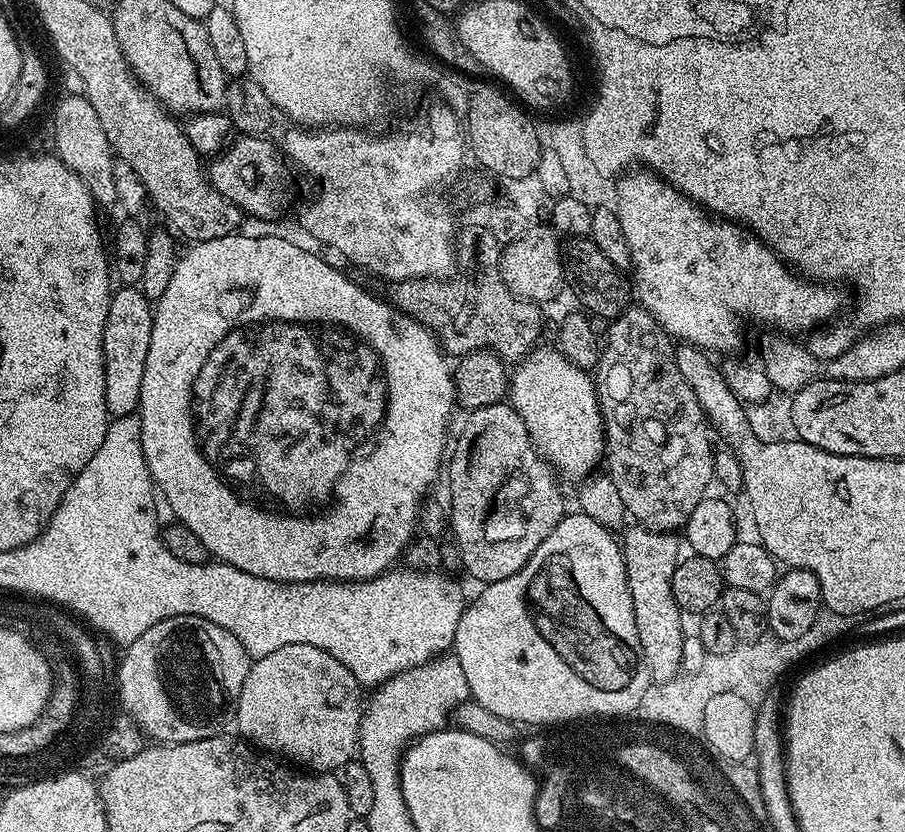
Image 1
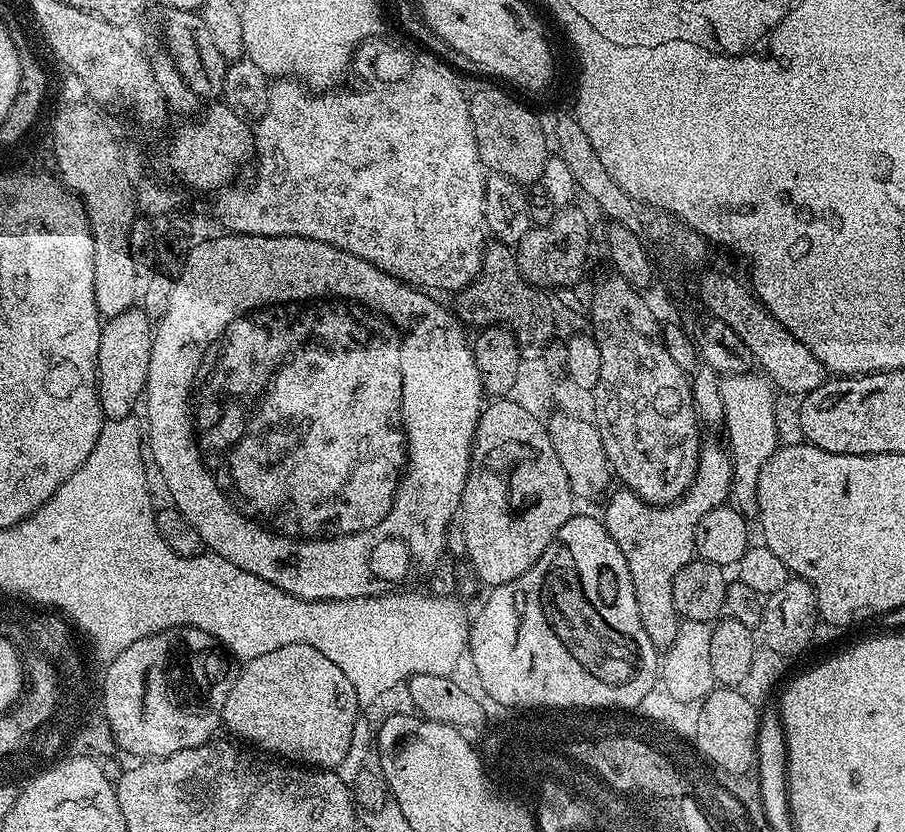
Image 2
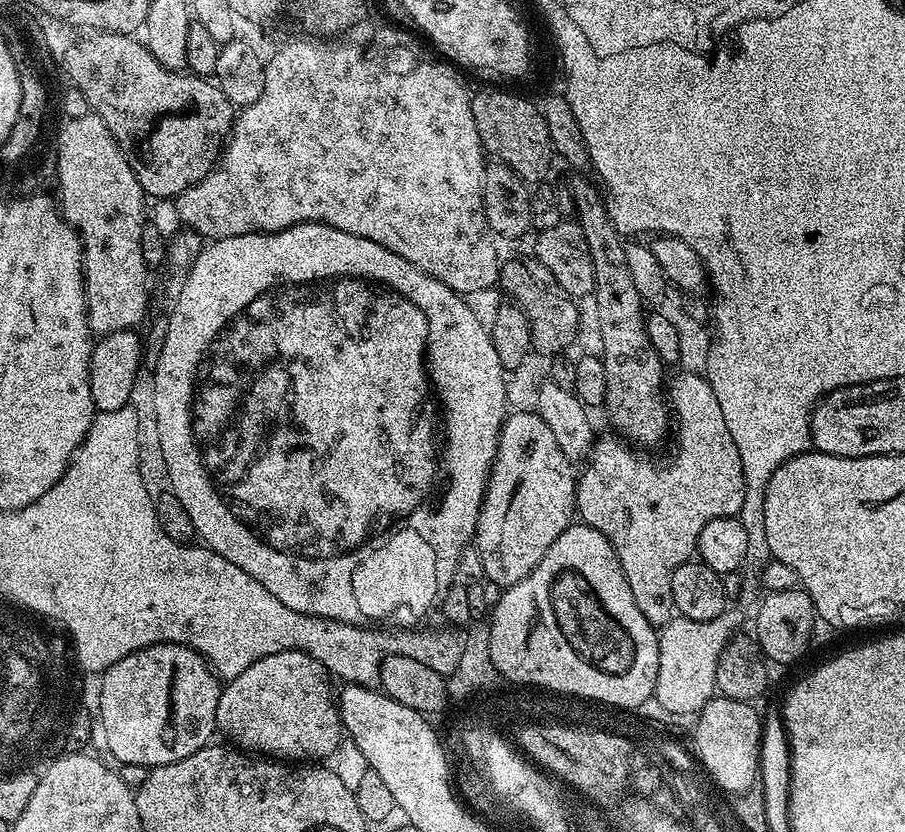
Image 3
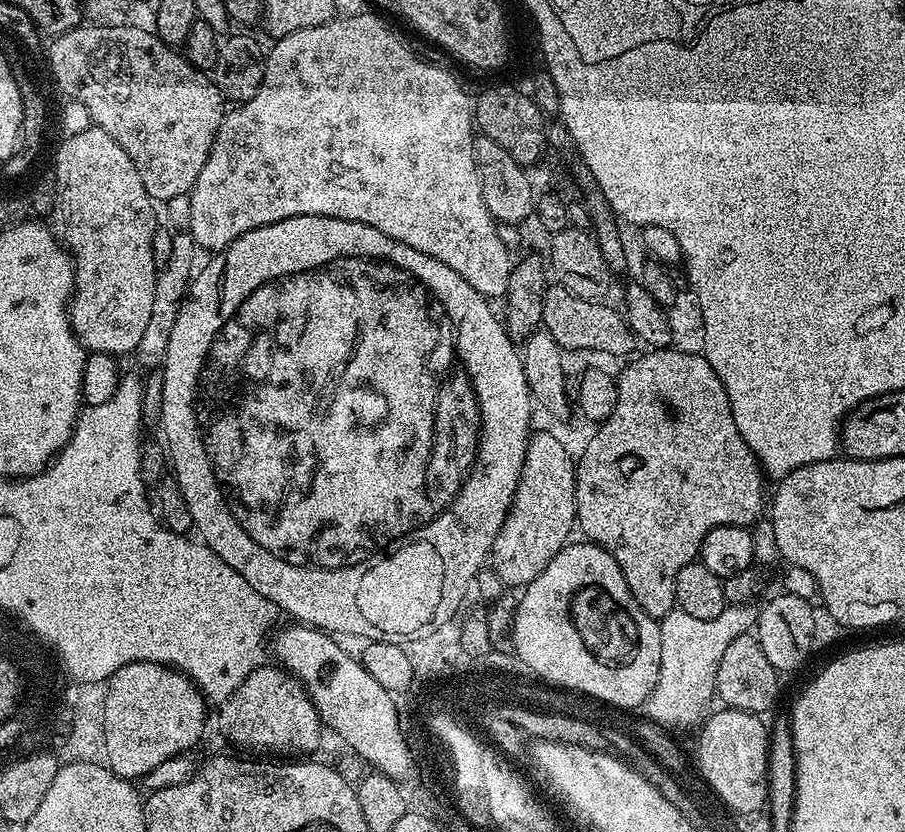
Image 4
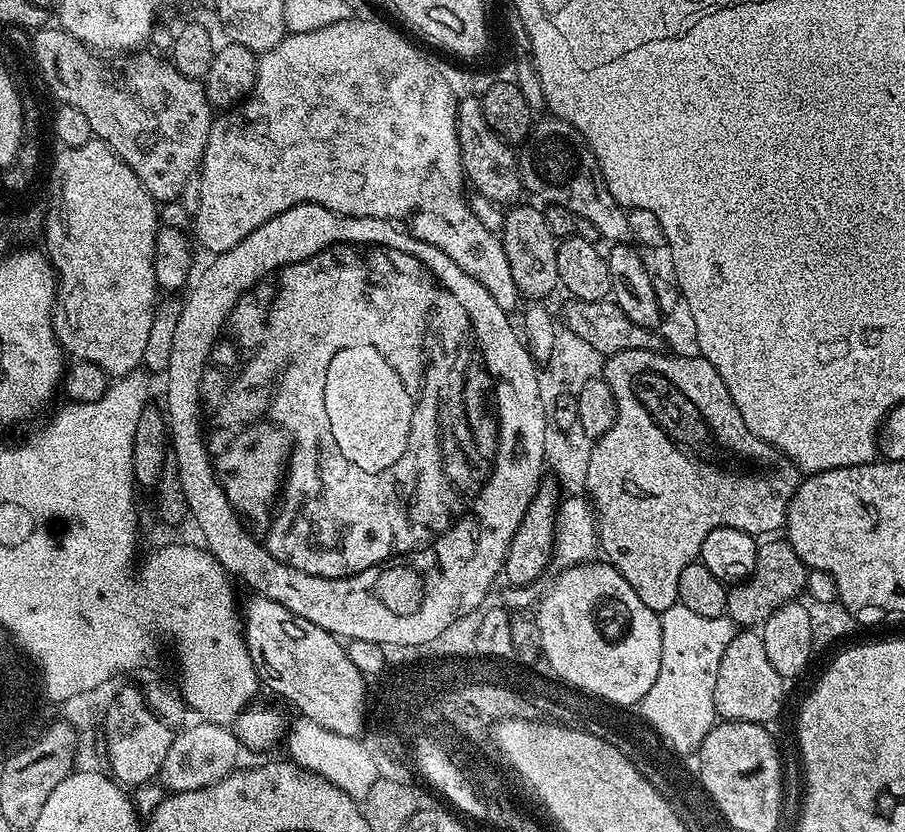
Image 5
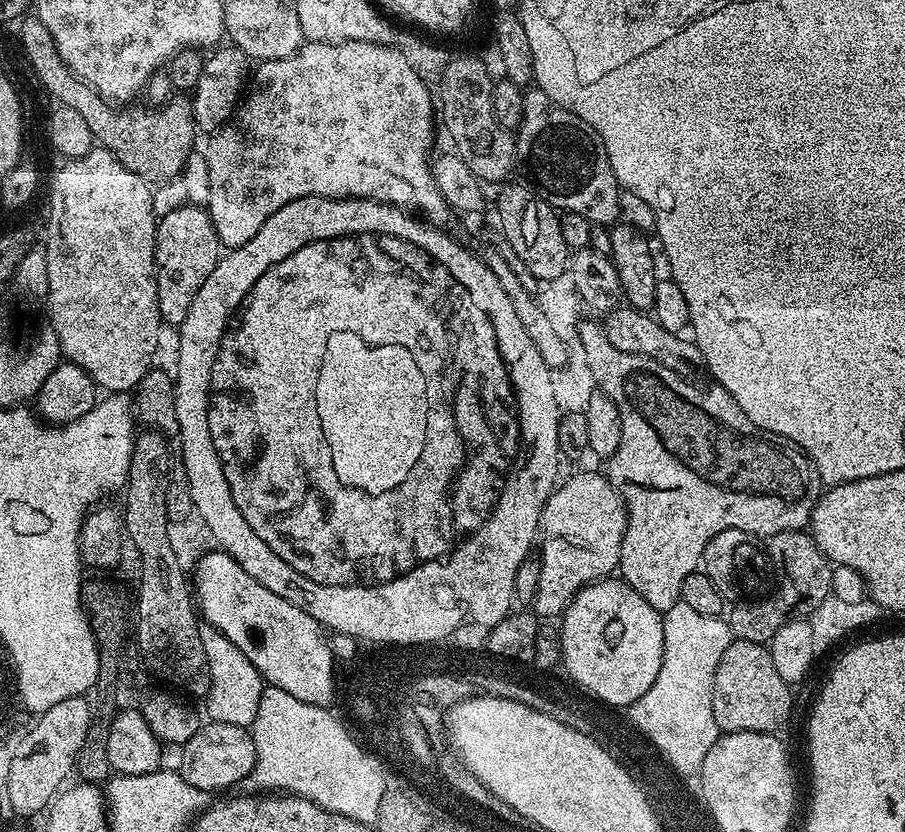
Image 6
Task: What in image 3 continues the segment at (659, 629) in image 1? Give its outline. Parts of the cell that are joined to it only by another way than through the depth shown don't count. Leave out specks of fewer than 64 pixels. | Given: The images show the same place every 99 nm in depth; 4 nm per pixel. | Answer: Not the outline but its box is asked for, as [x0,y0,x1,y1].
[576,372,746,630]

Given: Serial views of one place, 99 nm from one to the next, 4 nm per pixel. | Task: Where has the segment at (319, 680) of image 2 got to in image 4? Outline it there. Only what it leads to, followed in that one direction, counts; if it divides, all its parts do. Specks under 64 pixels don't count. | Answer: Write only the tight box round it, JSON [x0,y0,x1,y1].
[218,664,323,754]

